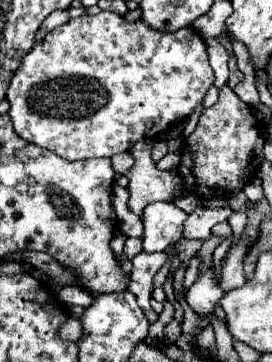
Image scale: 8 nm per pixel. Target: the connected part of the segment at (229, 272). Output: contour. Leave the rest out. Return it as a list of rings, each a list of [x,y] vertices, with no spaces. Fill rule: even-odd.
[[[239,240],[229,252],[227,252],[227,258],[223,262],[223,278],[221,278],[221,288],[225,292],[233,290],[233,288],[239,288],[245,284],[245,276],[243,276],[243,258],[247,254],[247,242],[245,240]]]

